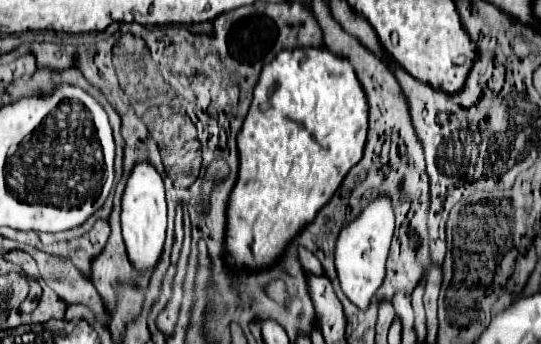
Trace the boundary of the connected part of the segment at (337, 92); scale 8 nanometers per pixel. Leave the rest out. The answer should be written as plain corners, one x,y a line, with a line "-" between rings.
305,46
305,48
289,48
277,54
277,58
267,64
261,72
261,78
255,86
255,96
253,96
253,104
249,108
249,114
243,122
241,134
237,138
239,144
239,180
237,186
231,194
229,200
229,210
227,210
227,264
231,264
233,268
249,268
249,270
259,270
259,268
267,268
271,266
279,254
283,252
283,248
287,246
287,242
307,224
315,218
315,214
319,212
319,208
323,208
329,198
335,194
335,190
339,188
341,180
347,176
347,172
361,160
363,156
363,148
367,142
367,130
369,130
369,100
367,94
355,74
355,68
351,66
351,62
347,62
347,58
341,58
337,54
331,54
331,50
327,50
325,46

